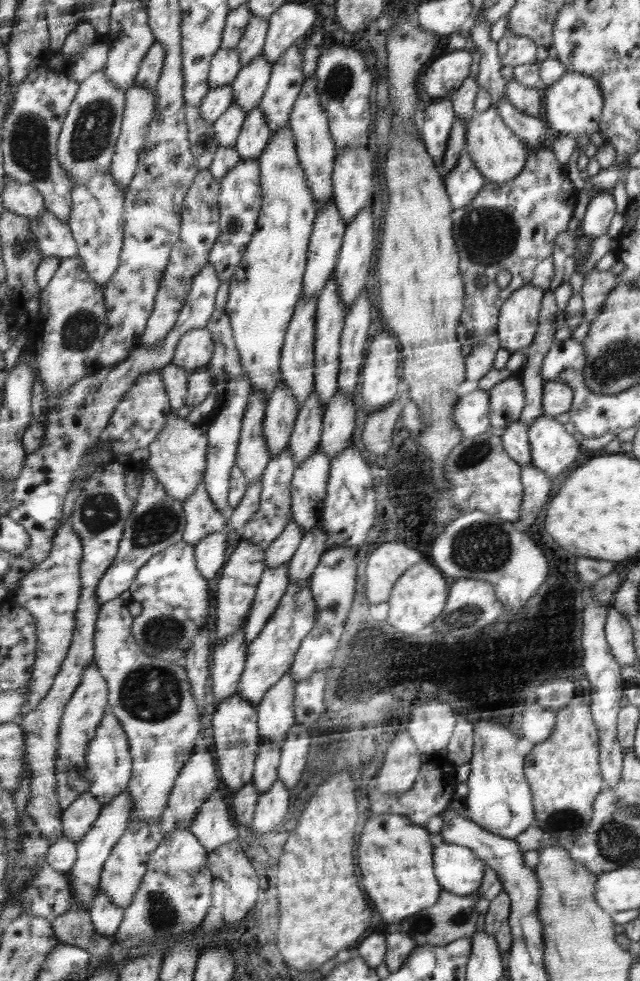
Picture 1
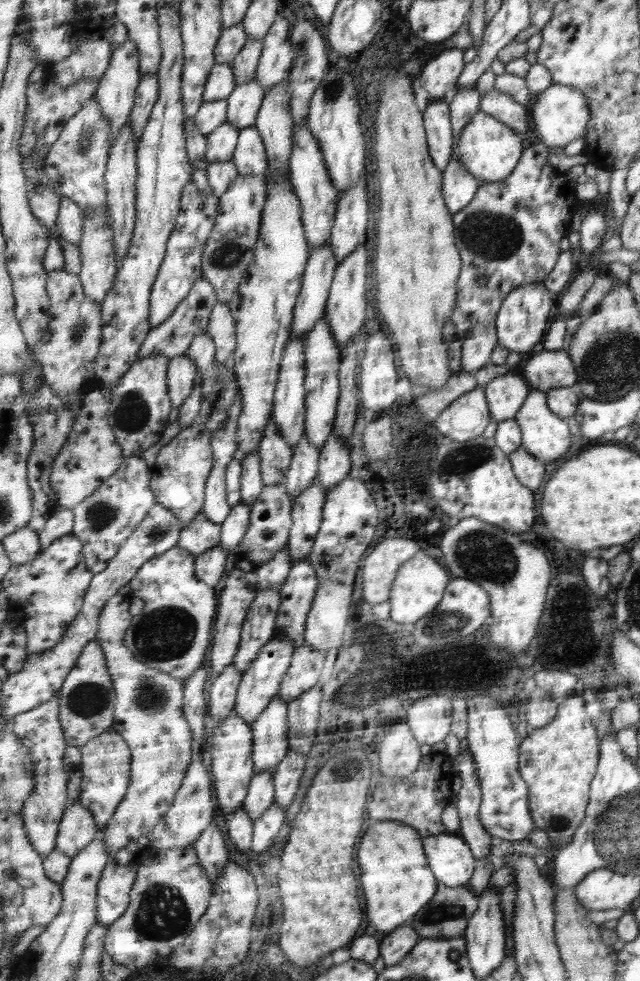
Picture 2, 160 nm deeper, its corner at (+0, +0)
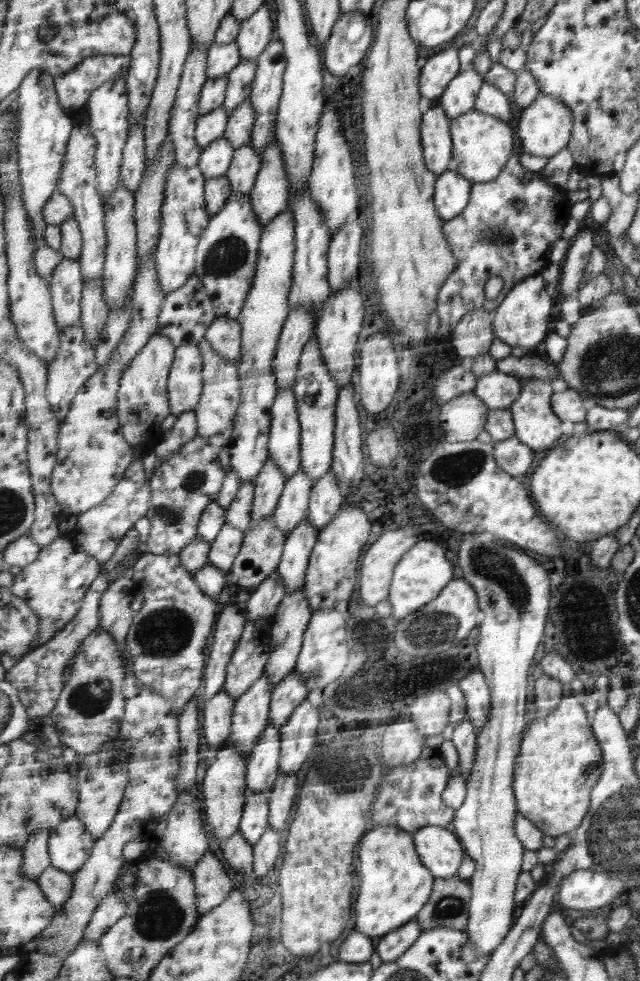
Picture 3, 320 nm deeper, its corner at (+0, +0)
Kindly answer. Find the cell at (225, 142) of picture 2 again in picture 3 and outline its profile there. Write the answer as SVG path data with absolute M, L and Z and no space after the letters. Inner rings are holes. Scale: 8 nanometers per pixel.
M222 137L211 142L202 150L198 167L206 178L216 178L227 174L235 148Z

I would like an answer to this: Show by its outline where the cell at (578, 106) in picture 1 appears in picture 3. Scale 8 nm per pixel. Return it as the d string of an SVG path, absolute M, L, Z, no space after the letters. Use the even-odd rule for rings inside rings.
M540 94L520 114L516 134L519 134L523 152L536 156L551 157L568 146L574 128L571 107L551 94Z

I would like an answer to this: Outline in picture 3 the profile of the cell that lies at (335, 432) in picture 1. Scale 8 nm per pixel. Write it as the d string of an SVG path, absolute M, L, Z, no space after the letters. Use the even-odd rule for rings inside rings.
M329 469L315 482L311 490L310 506L306 516L318 527L318 534L327 524L330 524L344 502L345 497L338 483L338 474Z

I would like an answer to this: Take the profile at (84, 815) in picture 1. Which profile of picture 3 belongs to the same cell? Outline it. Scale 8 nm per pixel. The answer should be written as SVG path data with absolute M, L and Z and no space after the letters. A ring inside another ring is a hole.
M76 816L69 817L51 832L48 846L51 864L74 876L88 860L94 843L82 820Z

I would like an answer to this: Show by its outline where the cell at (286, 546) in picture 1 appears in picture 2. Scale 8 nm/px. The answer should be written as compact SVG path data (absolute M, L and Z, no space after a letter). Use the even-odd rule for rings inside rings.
M285 547L270 561L256 569L258 590L270 590L271 588L279 590L287 580L291 568L291 551Z

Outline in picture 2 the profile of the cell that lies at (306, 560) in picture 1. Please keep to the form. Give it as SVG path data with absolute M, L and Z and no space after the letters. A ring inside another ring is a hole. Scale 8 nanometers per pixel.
M308 558L292 564L287 580L280 588L283 600L274 634L288 635L294 639L296 647L305 642L305 622L318 585L314 567Z

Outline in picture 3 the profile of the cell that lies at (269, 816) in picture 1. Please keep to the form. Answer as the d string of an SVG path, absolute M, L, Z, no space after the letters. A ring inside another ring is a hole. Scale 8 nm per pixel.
M266 826L253 846L253 874L262 877L271 873L280 854L280 831Z

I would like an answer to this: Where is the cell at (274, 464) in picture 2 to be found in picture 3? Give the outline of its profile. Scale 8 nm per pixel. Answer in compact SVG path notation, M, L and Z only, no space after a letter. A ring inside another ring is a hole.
M269 457L255 479L255 498L250 525L257 526L261 520L270 516L279 506L279 498L287 484L282 466Z

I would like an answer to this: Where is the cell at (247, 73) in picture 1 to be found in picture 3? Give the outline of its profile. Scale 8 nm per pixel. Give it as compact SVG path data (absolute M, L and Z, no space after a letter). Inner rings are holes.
M250 99L242 102L239 108L234 109L228 116L223 137L237 149L251 140L256 113Z

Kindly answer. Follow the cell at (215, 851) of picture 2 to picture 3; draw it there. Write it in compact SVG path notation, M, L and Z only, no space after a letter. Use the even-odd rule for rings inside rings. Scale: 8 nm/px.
M208 850L192 870L196 884L196 910L199 917L216 908L230 893L233 882L214 852Z

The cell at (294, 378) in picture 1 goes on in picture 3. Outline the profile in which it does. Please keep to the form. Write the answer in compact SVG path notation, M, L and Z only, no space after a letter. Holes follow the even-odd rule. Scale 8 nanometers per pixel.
M293 387L280 390L271 409L270 457L282 466L286 481L300 466L300 439L298 409Z

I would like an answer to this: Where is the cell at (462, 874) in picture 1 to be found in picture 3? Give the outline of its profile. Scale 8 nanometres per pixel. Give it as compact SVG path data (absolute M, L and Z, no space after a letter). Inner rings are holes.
M426 826L414 833L414 839L419 857L433 875L438 878L457 876L465 851L458 836L444 827Z

